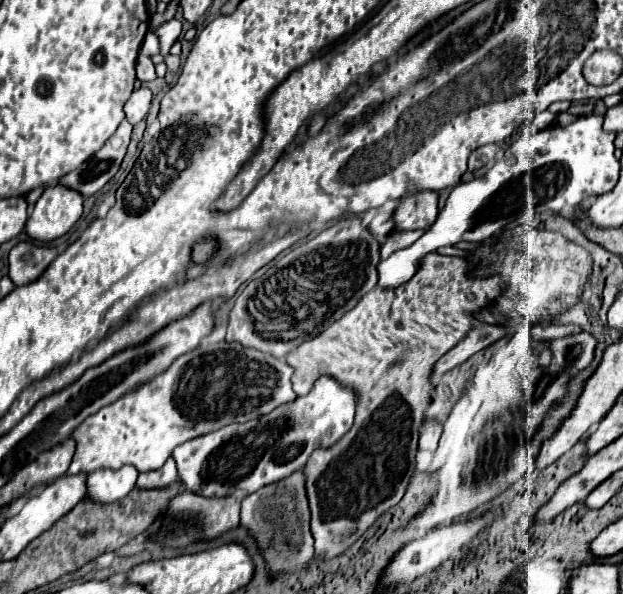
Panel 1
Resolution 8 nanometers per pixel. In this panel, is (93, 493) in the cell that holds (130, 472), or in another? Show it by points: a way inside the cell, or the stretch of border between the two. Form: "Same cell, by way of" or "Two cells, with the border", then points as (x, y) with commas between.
Same cell, by way of (116, 492)

